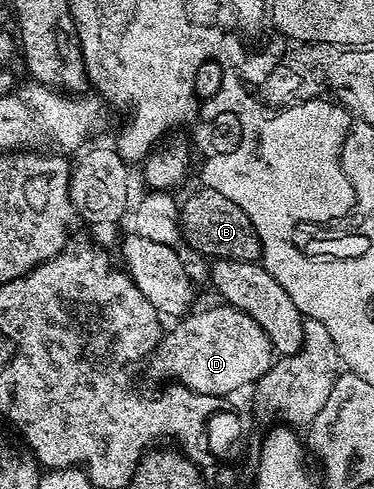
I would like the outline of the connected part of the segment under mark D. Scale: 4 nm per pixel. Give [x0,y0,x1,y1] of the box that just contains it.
[147,306,275,397]

